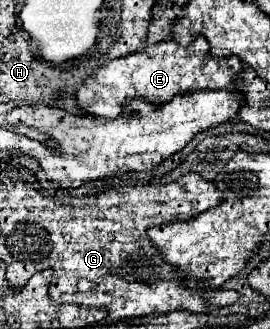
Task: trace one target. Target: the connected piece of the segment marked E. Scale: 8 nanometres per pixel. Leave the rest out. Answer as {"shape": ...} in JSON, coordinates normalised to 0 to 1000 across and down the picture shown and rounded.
{"shape":[[[730,109],[700,140],[670,140],[663,128],[619,122],[537,140],[507,158],[426,176],[381,195],[374,207],[352,207],[344,225],[285,267],[278,310],[322,347],[441,353],[441,328],[456,322],[456,304],[485,304],[485,298],[537,298],[552,310],[611,316],[663,280],[767,274],[767,267],[870,274],[856,243],[893,213],[900,213],[900,188],[878,170],[796,182],[774,164],[774,134],[752,109]]]}

